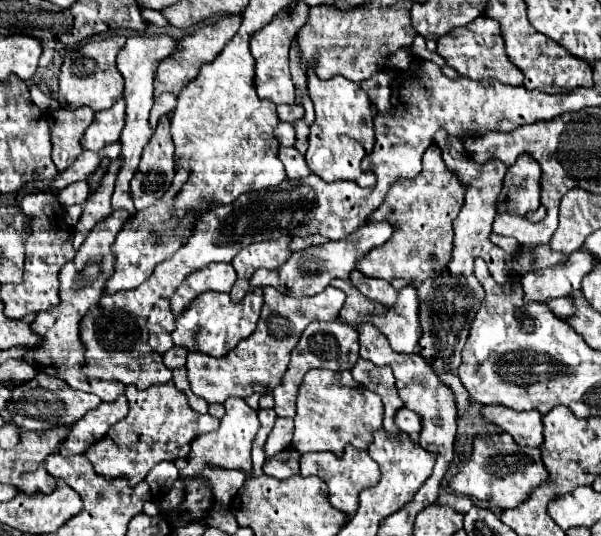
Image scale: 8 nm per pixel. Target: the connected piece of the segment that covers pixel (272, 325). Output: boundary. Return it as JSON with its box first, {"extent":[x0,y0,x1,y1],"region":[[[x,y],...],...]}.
{"extent":[188,286,346,402],"region":[[[272,286],[264,288],[264,316],[260,316],[258,328],[252,336],[242,340],[230,354],[222,358],[214,358],[204,352],[188,354],[188,380],[190,388],[196,396],[206,402],[226,402],[228,396],[246,398],[254,392],[272,394],[272,390],[282,382],[282,374],[288,368],[288,358],[292,348],[296,346],[304,328],[314,320],[338,320],[340,308],[344,306],[346,294],[340,288],[328,286],[324,292],[316,296],[292,298],[286,296]]]}

